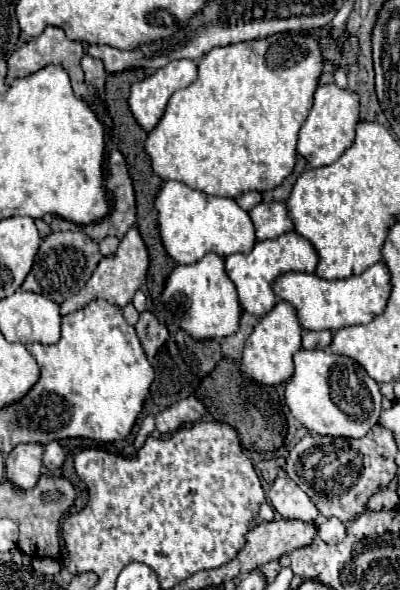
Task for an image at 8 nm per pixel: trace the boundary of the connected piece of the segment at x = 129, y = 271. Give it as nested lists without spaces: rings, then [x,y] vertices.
[[[133,227],[121,239],[121,245],[119,245],[117,253],[113,253],[113,255],[105,257],[103,261],[99,261],[99,269],[95,269],[95,273],[91,275],[91,281],[87,281],[87,285],[75,297],[69,297],[67,301],[61,303],[61,315],[69,315],[73,311],[79,311],[93,299],[105,299],[113,305],[125,307],[133,299],[135,291],[145,283],[147,269],[149,269],[149,253],[147,253],[147,247],[145,247],[139,231]]]

